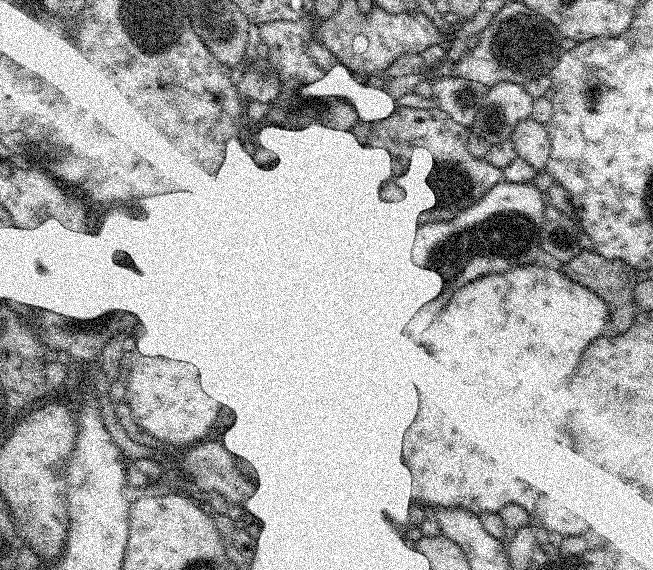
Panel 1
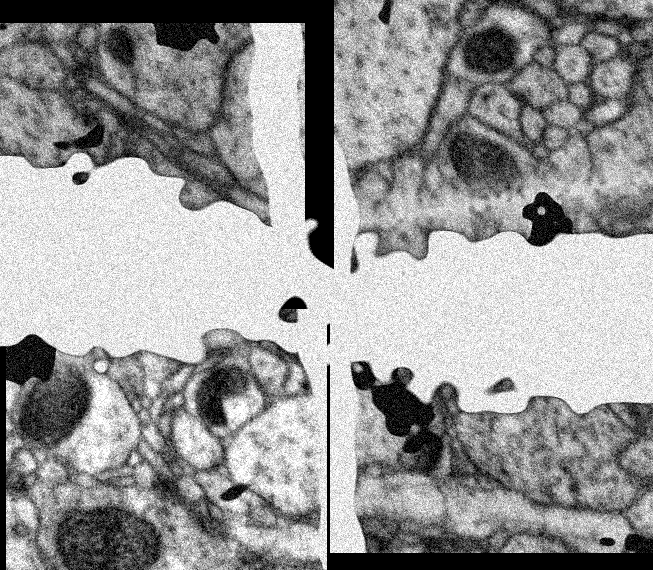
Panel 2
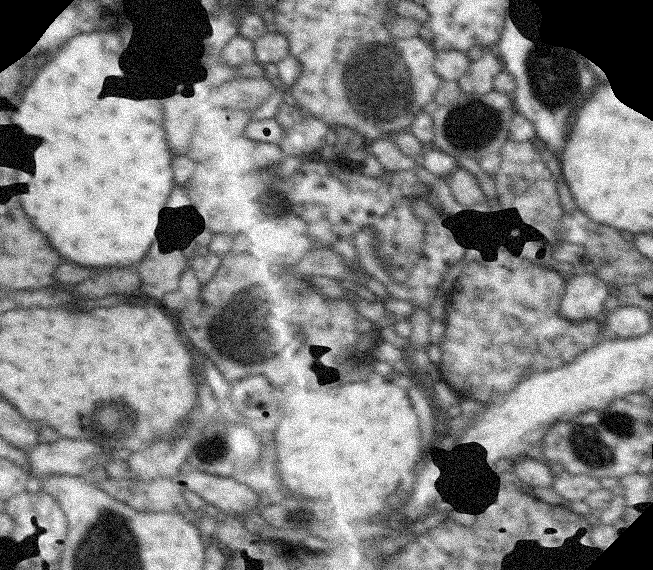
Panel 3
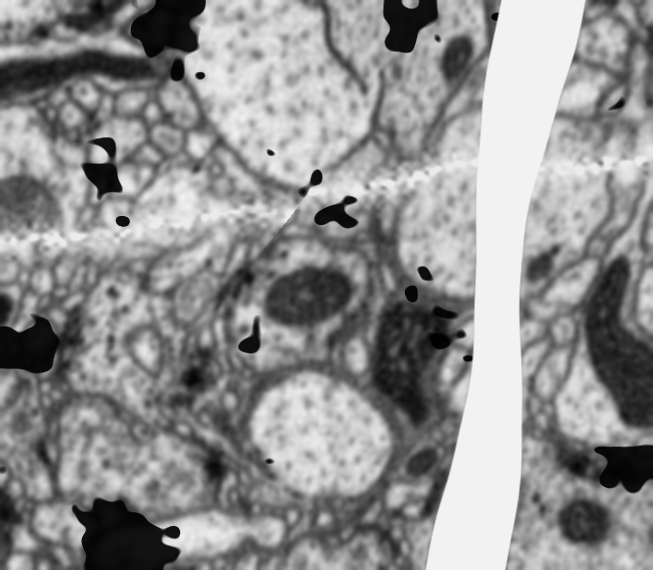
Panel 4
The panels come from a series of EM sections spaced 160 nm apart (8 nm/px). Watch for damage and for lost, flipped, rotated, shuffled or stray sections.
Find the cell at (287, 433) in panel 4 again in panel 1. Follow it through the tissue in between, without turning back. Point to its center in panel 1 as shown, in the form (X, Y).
(176, 381)

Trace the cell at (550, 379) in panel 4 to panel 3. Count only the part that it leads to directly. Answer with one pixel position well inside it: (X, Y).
(143, 496)

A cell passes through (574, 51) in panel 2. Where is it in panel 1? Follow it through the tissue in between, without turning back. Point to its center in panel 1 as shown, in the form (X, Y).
(504, 105)

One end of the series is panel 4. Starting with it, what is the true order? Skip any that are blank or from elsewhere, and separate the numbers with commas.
4, 3, 2, 1

